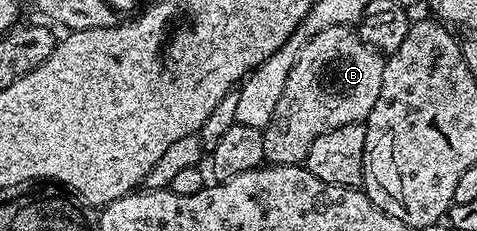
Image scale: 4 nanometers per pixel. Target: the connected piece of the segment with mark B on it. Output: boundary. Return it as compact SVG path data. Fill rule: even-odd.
M350 26L331 27L310 36L303 44L286 79L271 122L264 128L263 159L274 166L298 166L306 160L310 146L322 133L331 132L343 125L364 122L373 105L377 105L384 62L384 56Z

